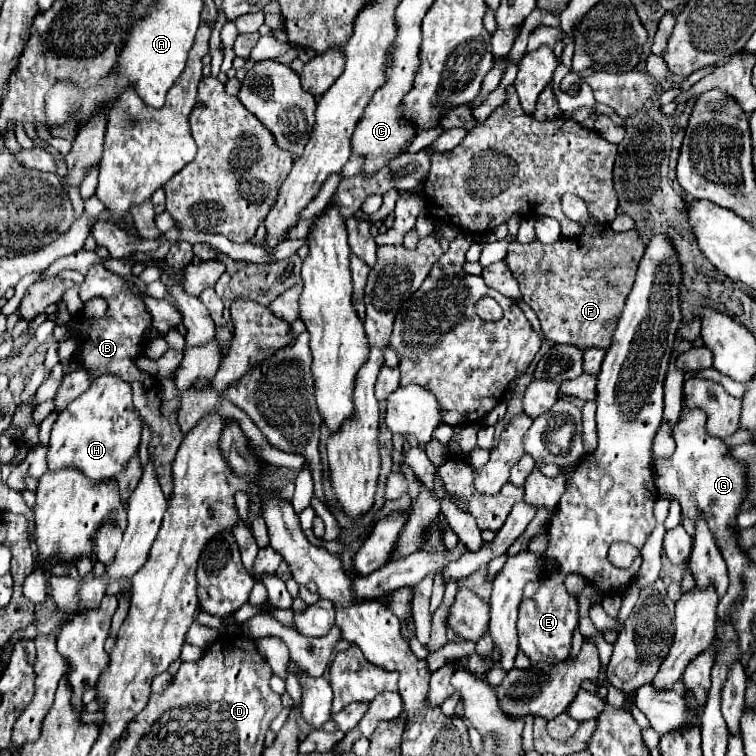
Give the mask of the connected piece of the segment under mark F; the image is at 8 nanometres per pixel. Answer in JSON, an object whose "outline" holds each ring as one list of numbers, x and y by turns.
{"outline":[[587,218,587,228,577,238,553,244,511,242,505,262,519,282,523,302,539,316,547,340,579,348,607,348,643,252,645,244,635,230,613,232,609,224]]}

